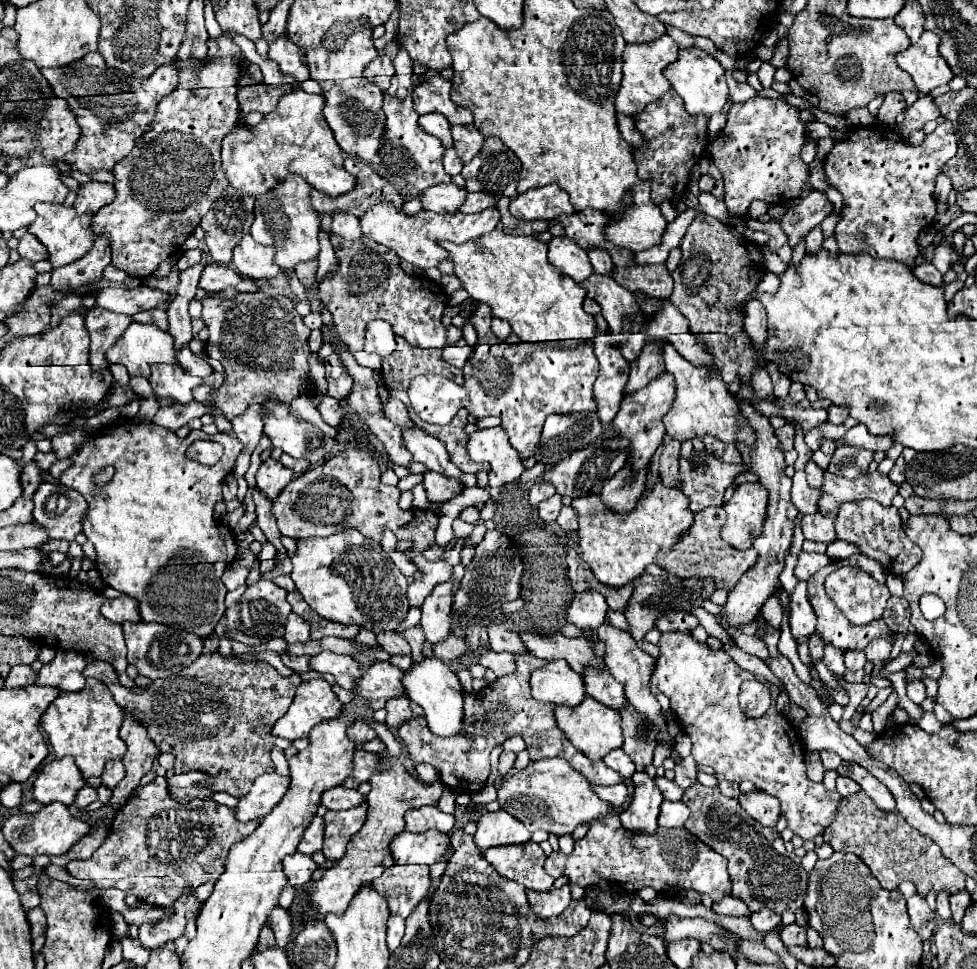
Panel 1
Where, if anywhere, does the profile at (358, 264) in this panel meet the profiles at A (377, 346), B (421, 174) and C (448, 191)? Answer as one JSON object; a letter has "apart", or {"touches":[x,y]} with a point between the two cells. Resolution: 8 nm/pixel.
{"A":{"touches":[376,319]},"B":"apart","C":"apart"}

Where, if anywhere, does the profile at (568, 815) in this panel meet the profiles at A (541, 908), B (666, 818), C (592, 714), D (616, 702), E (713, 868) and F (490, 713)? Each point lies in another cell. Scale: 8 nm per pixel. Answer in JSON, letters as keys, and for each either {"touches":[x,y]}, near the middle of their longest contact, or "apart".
{"A":"apart","B":"apart","C":"apart","D":"apart","E":{"touches":[602,817]},"F":{"touches":[569,763]}}

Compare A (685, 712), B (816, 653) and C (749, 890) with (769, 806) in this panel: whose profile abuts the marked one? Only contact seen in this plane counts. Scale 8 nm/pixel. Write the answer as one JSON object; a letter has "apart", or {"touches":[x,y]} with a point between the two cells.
{"A":{"touches":[771,795]},"B":"apart","C":{"touches":[752,817]}}

